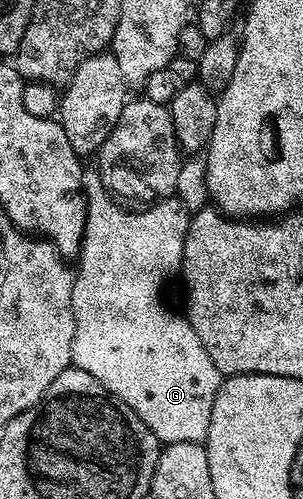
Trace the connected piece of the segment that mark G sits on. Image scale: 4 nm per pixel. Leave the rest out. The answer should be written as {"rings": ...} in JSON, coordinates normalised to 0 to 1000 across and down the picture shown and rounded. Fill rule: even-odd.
{"rings":[[[317,341],[281,343],[277,393],[290,401],[290,411],[284,413],[284,461],[277,463],[277,483],[264,495],[264,511],[257,515],[264,537],[254,535],[248,539],[251,571],[238,591],[238,643],[244,645],[238,729],[254,737],[284,741],[284,749],[297,749],[297,758],[310,758],[350,784],[366,786],[376,798],[389,798],[406,810],[429,814],[429,822],[442,822],[442,830],[455,830],[455,838],[469,838],[469,846],[482,846],[492,862],[528,880],[531,892],[571,890],[574,886],[640,886],[653,890],[683,884],[686,864],[693,862],[693,822],[706,822],[706,798],[726,780],[733,756],[719,733],[706,733],[693,709],[680,709],[653,669],[640,669],[640,661],[597,627],[591,633],[587,627],[564,625],[554,619],[554,601],[541,595],[541,583],[551,581],[554,567],[568,561],[568,551],[578,555],[594,541],[627,427],[614,421],[614,413],[578,397],[518,401],[512,409],[465,415],[459,421],[399,413],[373,399],[356,379],[343,375],[330,361],[327,343]]]}

